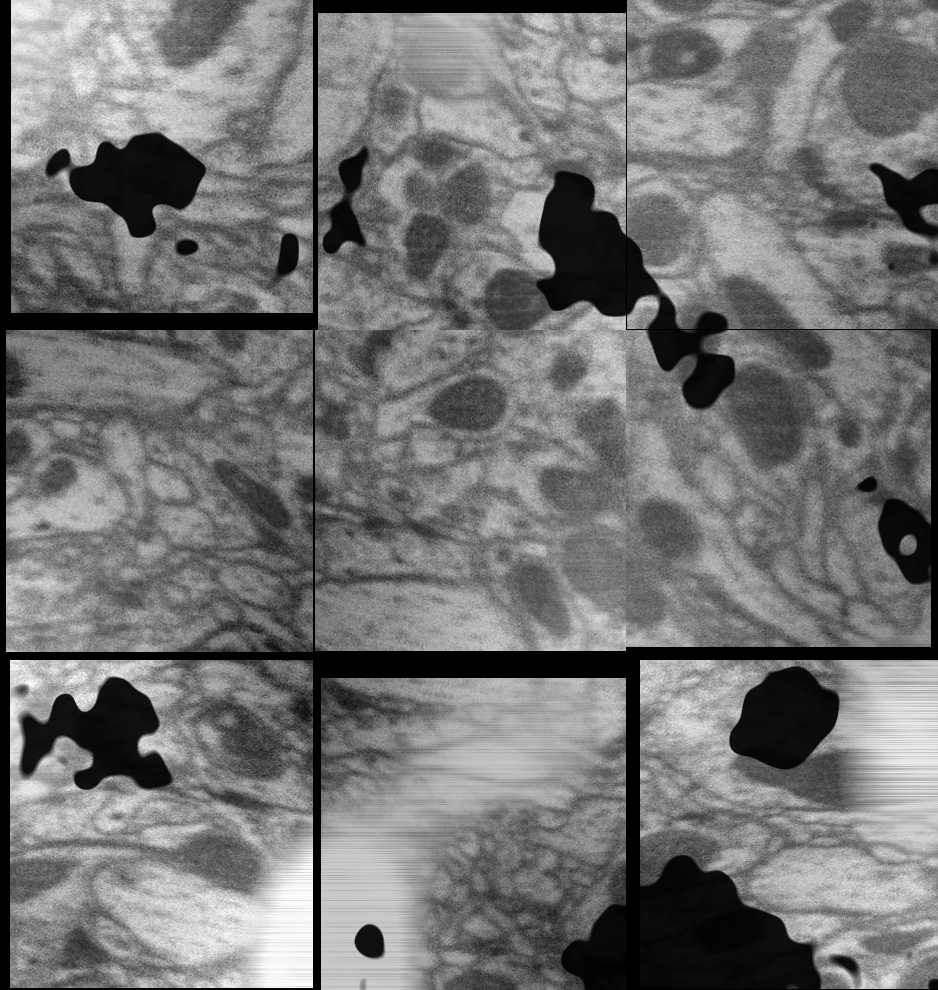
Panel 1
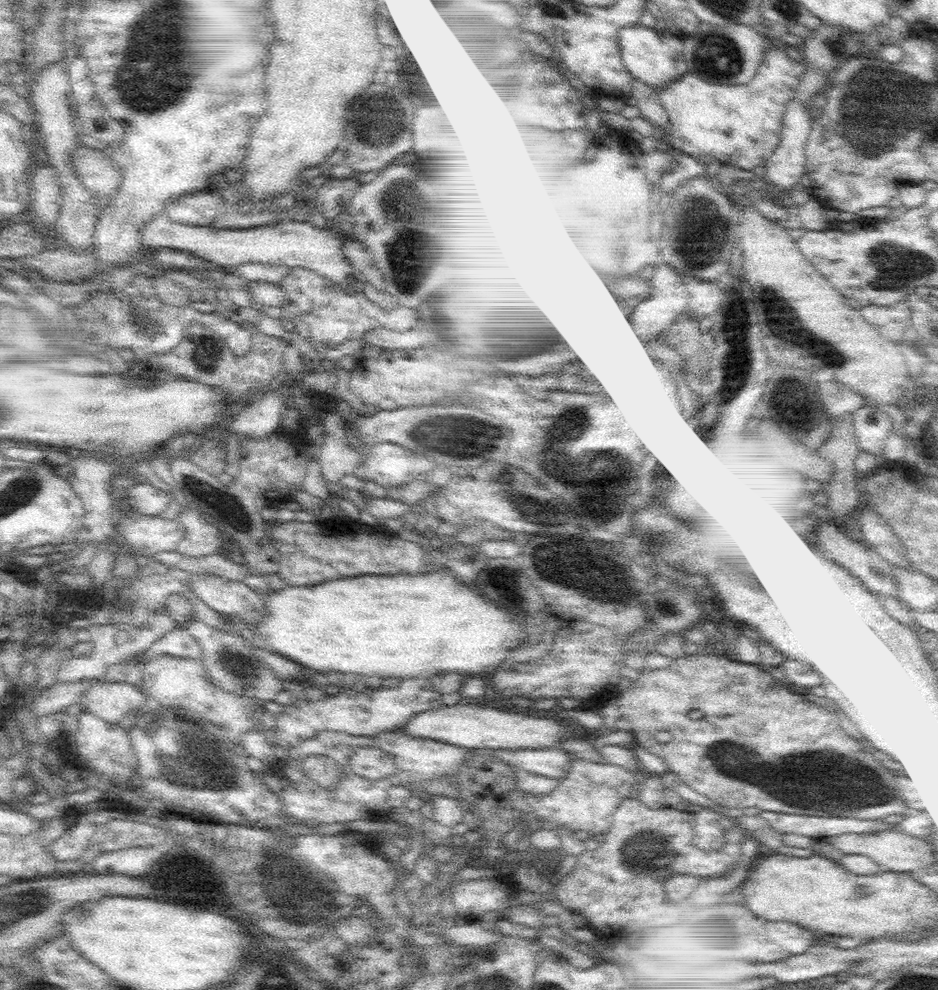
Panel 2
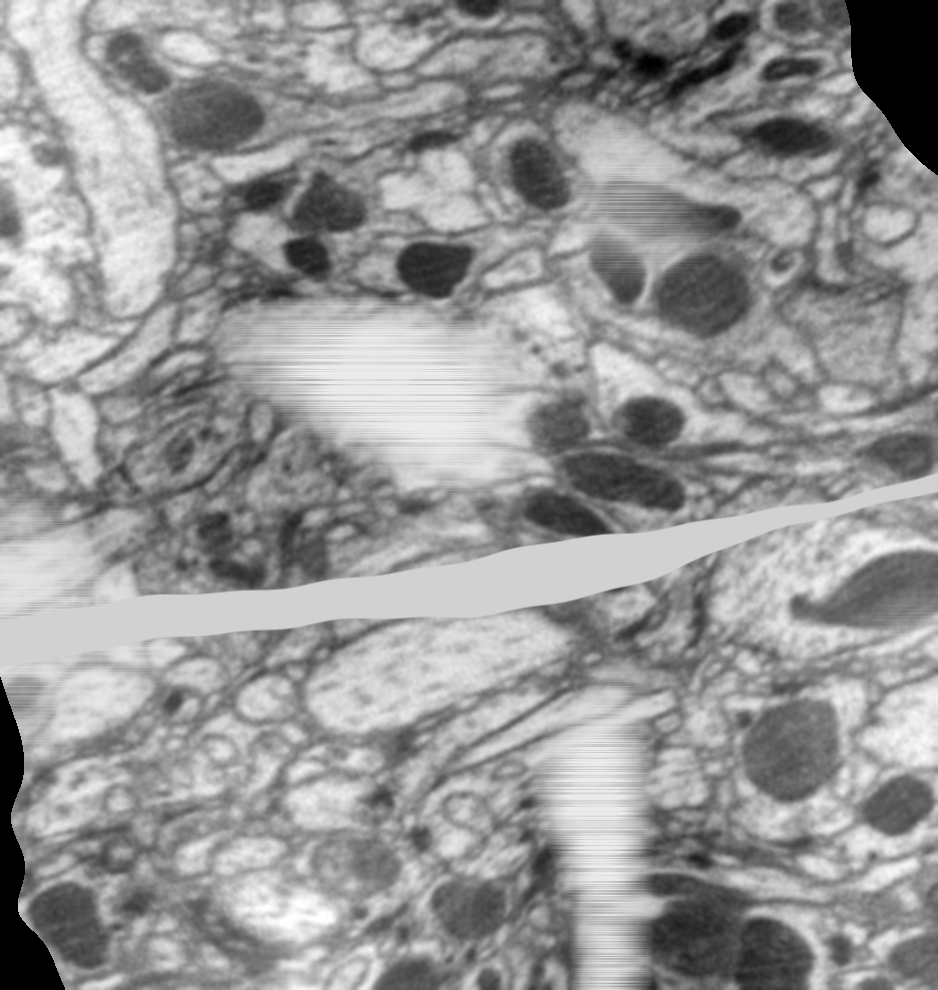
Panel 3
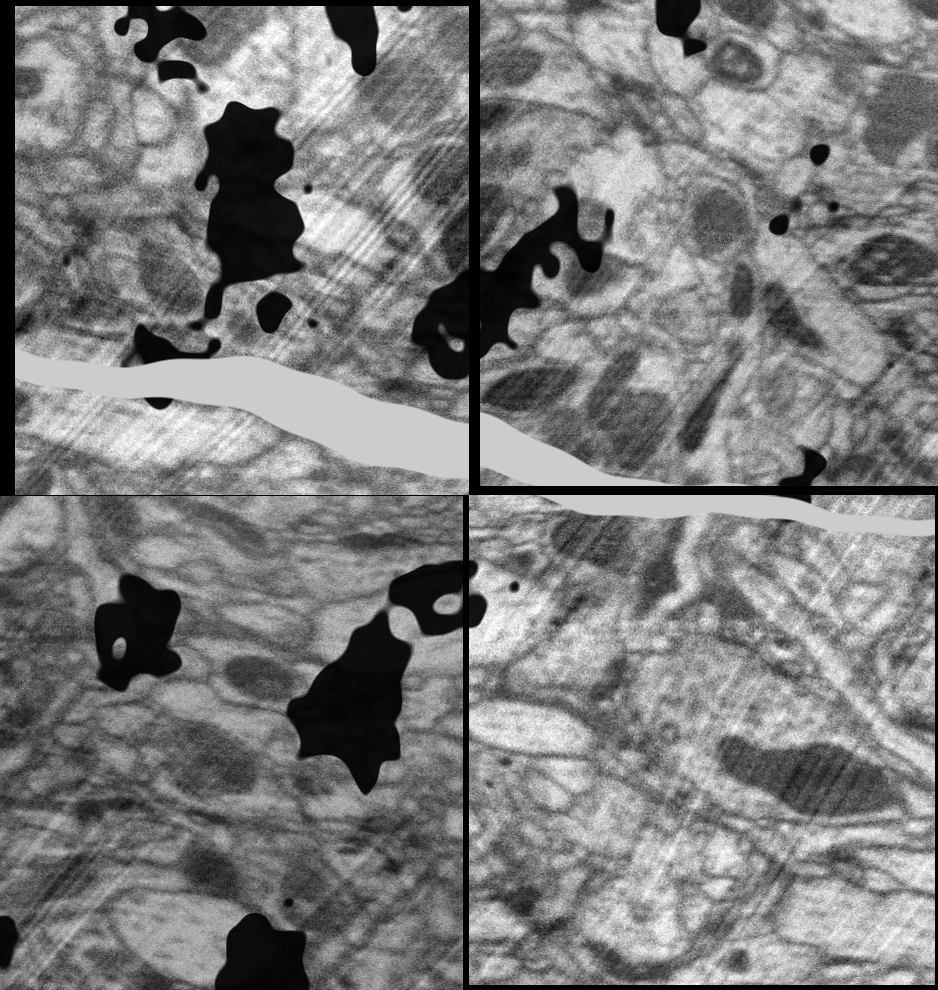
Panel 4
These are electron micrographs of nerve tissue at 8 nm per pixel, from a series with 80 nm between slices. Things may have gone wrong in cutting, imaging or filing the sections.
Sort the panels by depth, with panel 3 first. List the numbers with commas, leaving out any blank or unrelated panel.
3, 1, 2, 4

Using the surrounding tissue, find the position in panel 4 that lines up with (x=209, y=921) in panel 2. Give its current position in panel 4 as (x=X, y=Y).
(x=225, y=915)

